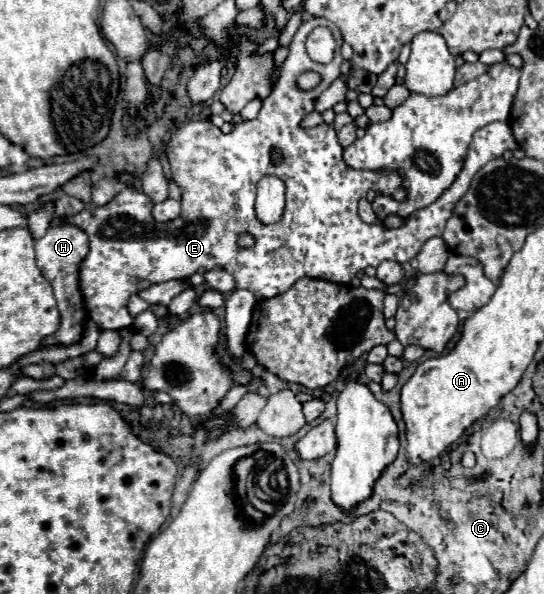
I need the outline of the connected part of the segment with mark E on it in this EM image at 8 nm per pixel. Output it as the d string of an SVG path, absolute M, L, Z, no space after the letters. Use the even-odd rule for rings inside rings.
M314 17L310 21L304 21L292 43L290 43L290 53L286 57L286 61L280 67L278 79L274 83L272 93L262 101L262 107L258 117L240 125L234 125L232 133L224 135L215 125L212 125L209 120L194 120L184 123L182 127L176 129L176 133L170 137L168 141L168 160L172 171L172 179L181 189L181 213L174 221L170 223L156 223L152 219L152 201L148 199L148 195L144 195L140 189L136 187L126 187L126 191L120 191L110 203L106 203L104 207L86 207L82 213L68 217L68 221L72 221L74 225L78 225L80 229L84 229L88 233L90 239L90 251L80 267L80 289L84 295L84 303L86 309L90 313L90 317L98 323L100 329L124 329L132 325L132 315L128 313L128 299L130 295L134 295L136 289L136 281L146 279L150 283L164 283L164 281L172 281L172 279L180 279L180 281L188 281L194 273L206 273L210 269L224 269L228 271L238 289L248 289L256 295L256 299L272 299L284 291L288 291L300 277L318 277L318 279L326 279L332 283L340 283L340 285L350 285L352 279L358 275L358 271L364 271L368 265L378 267L382 261L396 261L396 263L406 263L410 259L414 259L420 251L420 247L436 235L442 235L446 221L452 215L452 207L456 205L456 201L468 191L472 177L476 175L476 171L480 171L480 167L484 167L488 161L502 157L504 151L508 149L516 149L518 145L514 143L514 135L508 123L494 123L488 127L482 127L480 131L476 131L464 167L460 171L460 175L456 177L456 181L452 183L452 187L448 191L444 191L444 195L440 195L440 199L436 199L436 203L416 211L414 215L404 220L404 224L398 229L390 229L384 223L372 223L366 225L356 209L358 209L358 201L362 197L366 197L368 189L376 189L376 193L384 193L384 195L392 195L394 199L404 199L404 189L400 185L400 175L396 171L392 173L380 173L380 171L362 171L362 169L352 169L344 163L343 148L338 142L337 132L331 125L322 123L313 128L298 127L302 117L310 111L314 111L314 101L316 97L340 75L340 65L342 65L342 57L340 57L340 47L342 47L342 35L338 31L338 27L322 17ZM318 25L326 25L334 39L336 39L336 57L332 59L332 65L322 65L327 63L314 63L308 57L308 49L306 49L306 37L308 33L318 27ZM304 71L316 71L320 73L322 81L318 87L310 89L310 91L302 91L296 83L298 75L302 75ZM270 147L278 147L282 149L282 165L272 165L270 161ZM264 175L276 175L280 177L286 185L288 185L288 201L286 201L286 209L280 221L264 225L256 213L254 213L254 199L256 199L256 183L264 177ZM242 233L250 233L254 237L254 245L252 247L240 247L238 245L238 235Z

